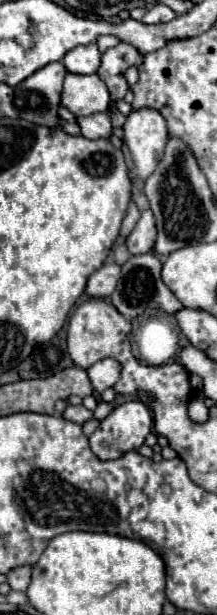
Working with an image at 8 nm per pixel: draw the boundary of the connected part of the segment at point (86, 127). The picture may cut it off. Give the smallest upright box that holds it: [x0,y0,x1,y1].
[77,111,111,137]

